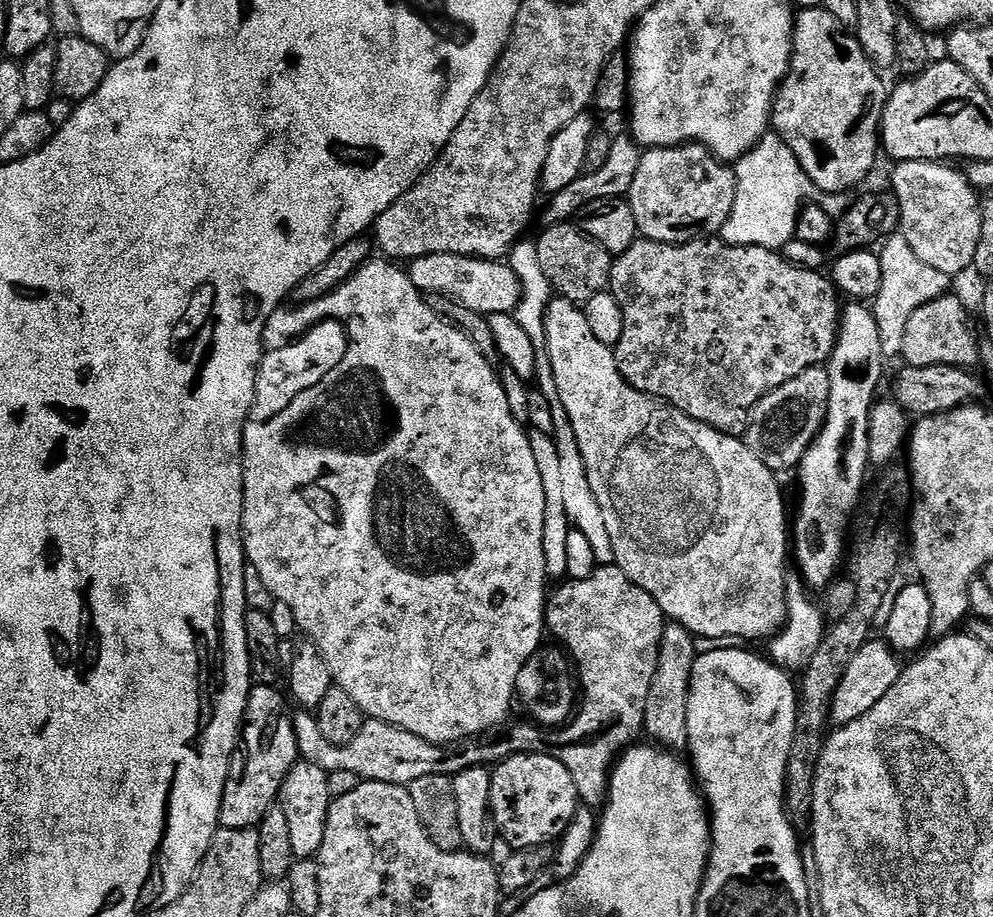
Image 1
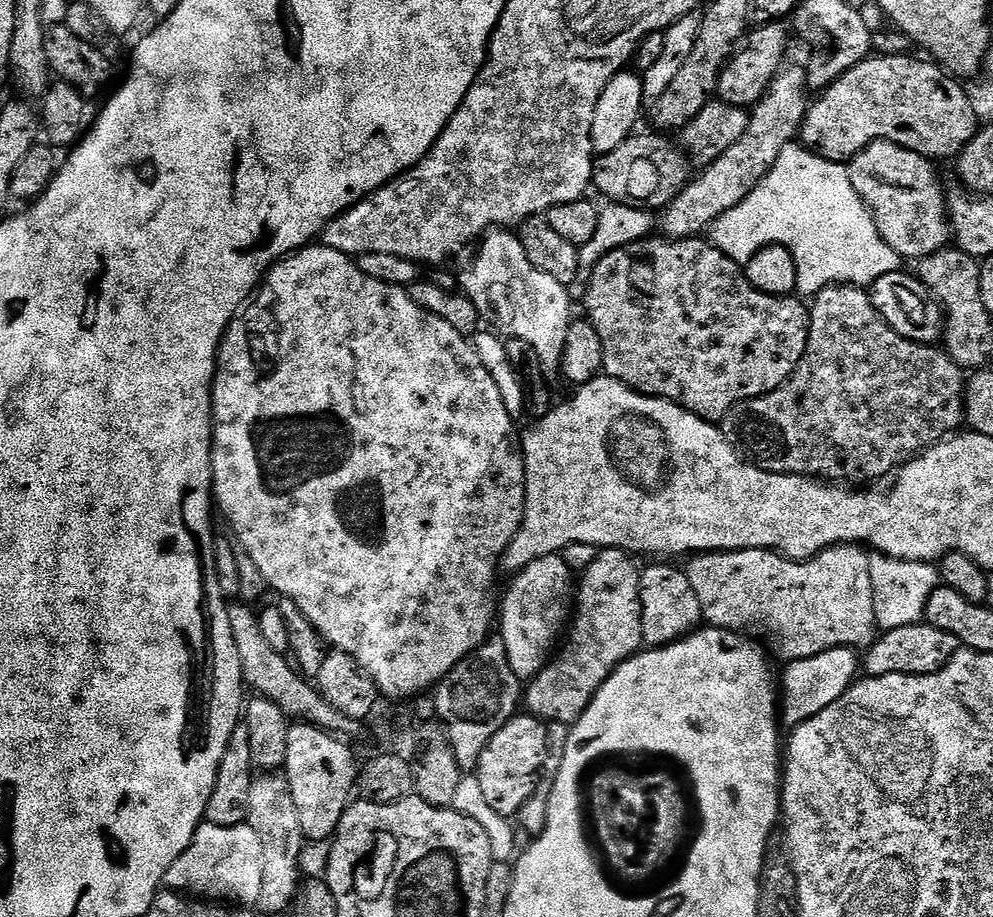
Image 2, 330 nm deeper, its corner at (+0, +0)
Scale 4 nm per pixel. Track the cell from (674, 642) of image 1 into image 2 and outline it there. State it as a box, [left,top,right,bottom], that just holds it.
[640,562,704,648]

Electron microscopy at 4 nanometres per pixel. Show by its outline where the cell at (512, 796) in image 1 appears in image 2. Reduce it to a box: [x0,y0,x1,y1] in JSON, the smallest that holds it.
[474,714,560,818]

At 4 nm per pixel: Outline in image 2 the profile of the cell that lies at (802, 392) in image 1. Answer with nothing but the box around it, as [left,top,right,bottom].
[718,284,965,486]

